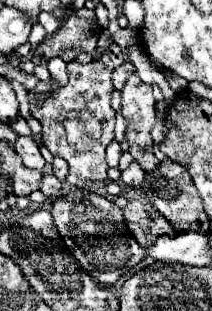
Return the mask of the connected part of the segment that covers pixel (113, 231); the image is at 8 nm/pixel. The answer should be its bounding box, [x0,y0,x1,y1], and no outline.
[51,190,145,286]

